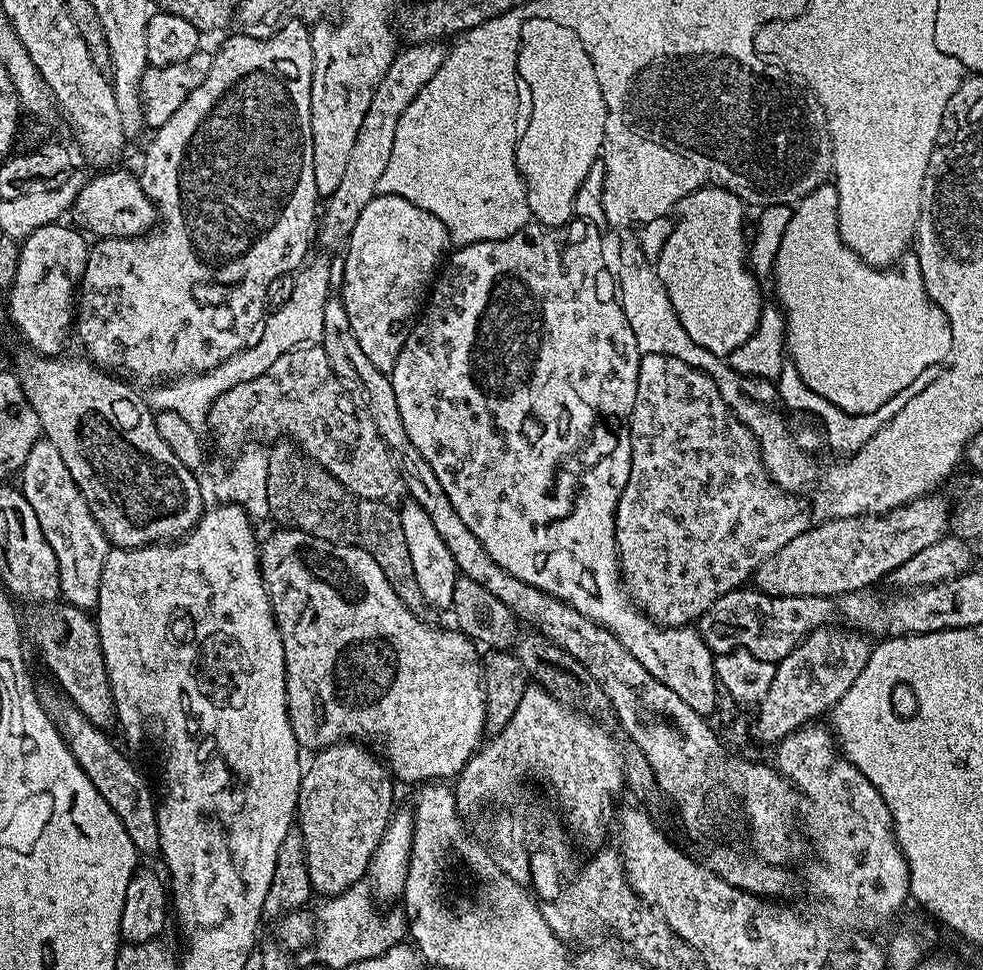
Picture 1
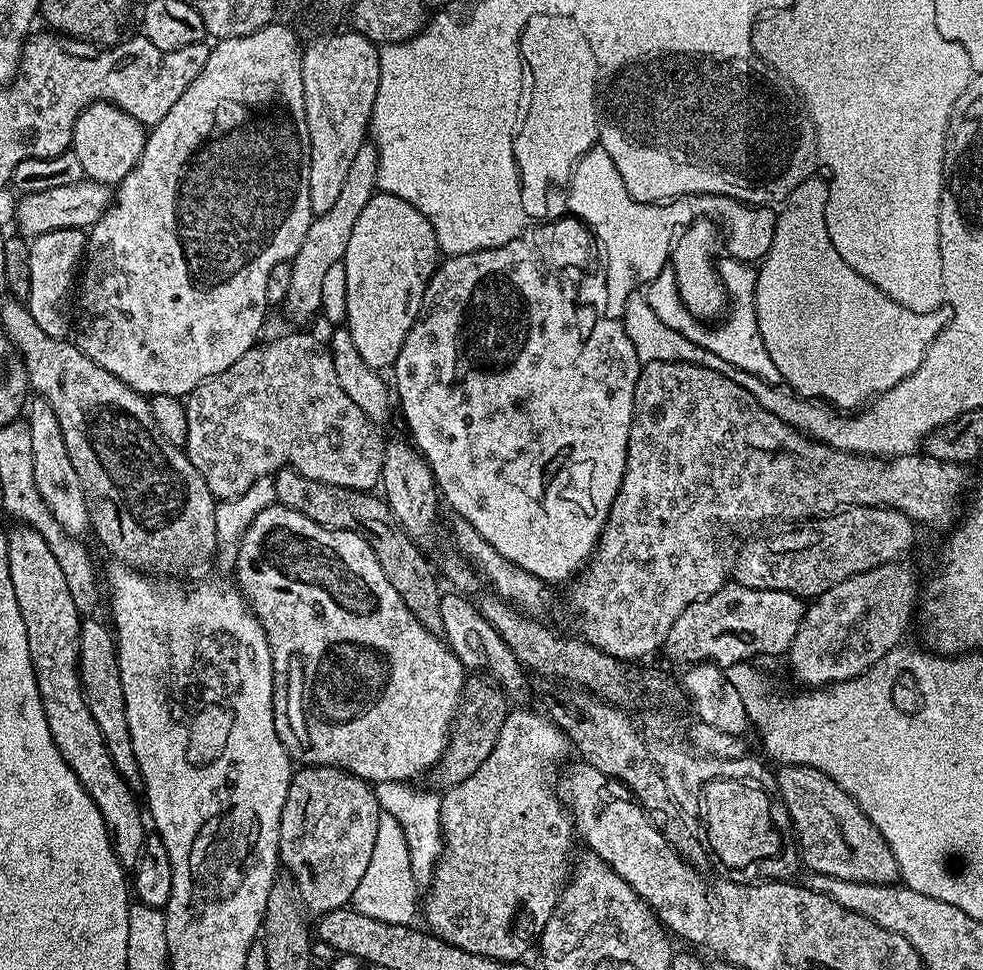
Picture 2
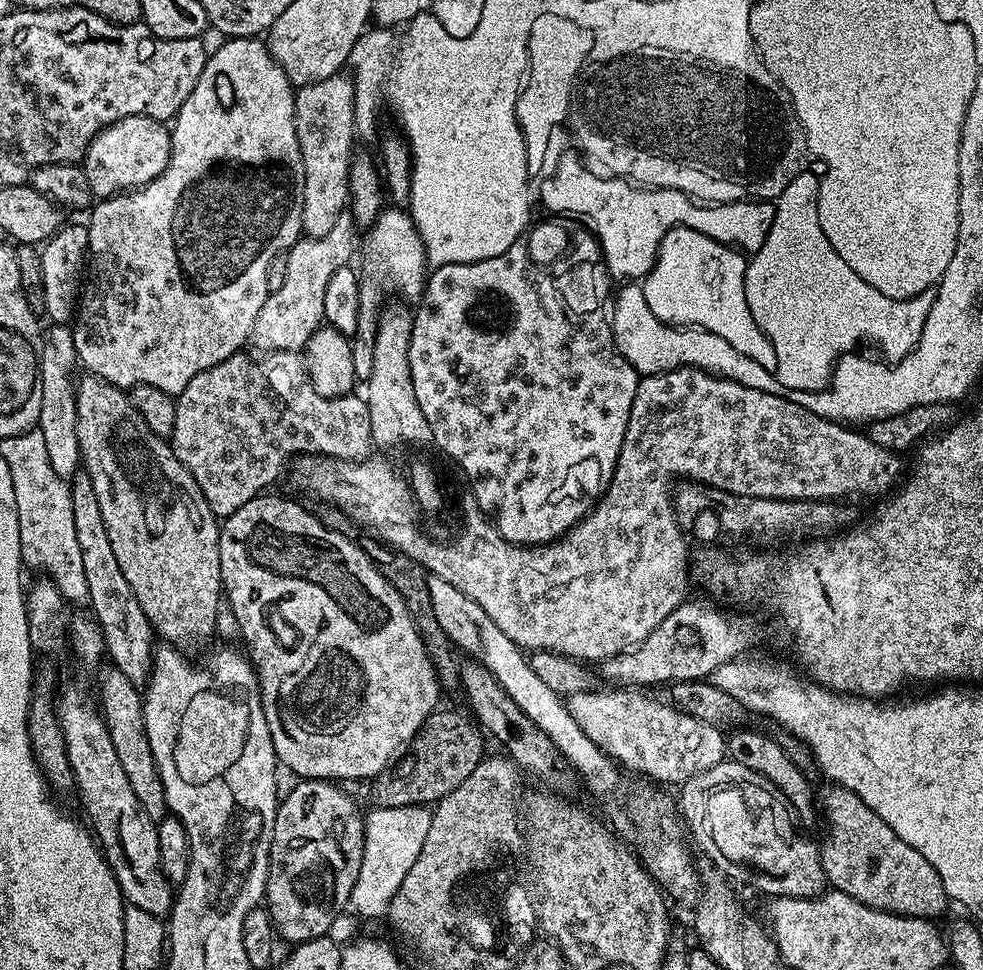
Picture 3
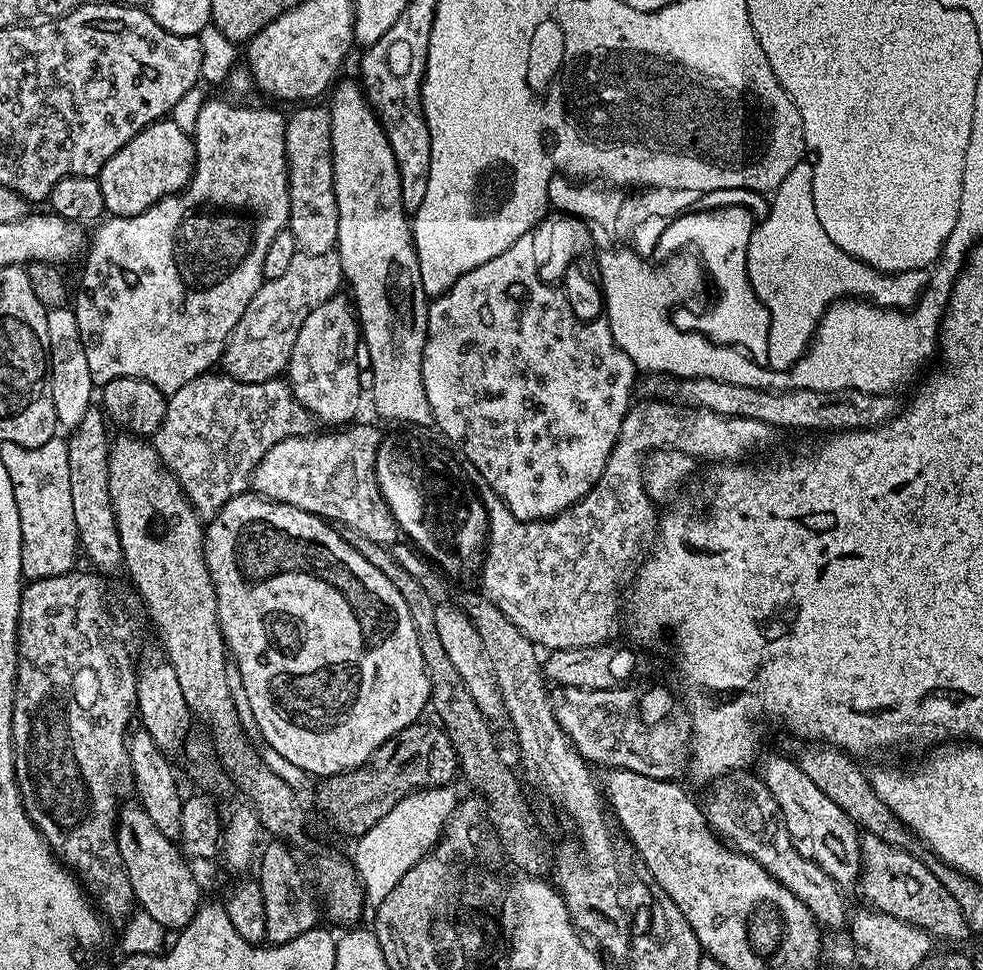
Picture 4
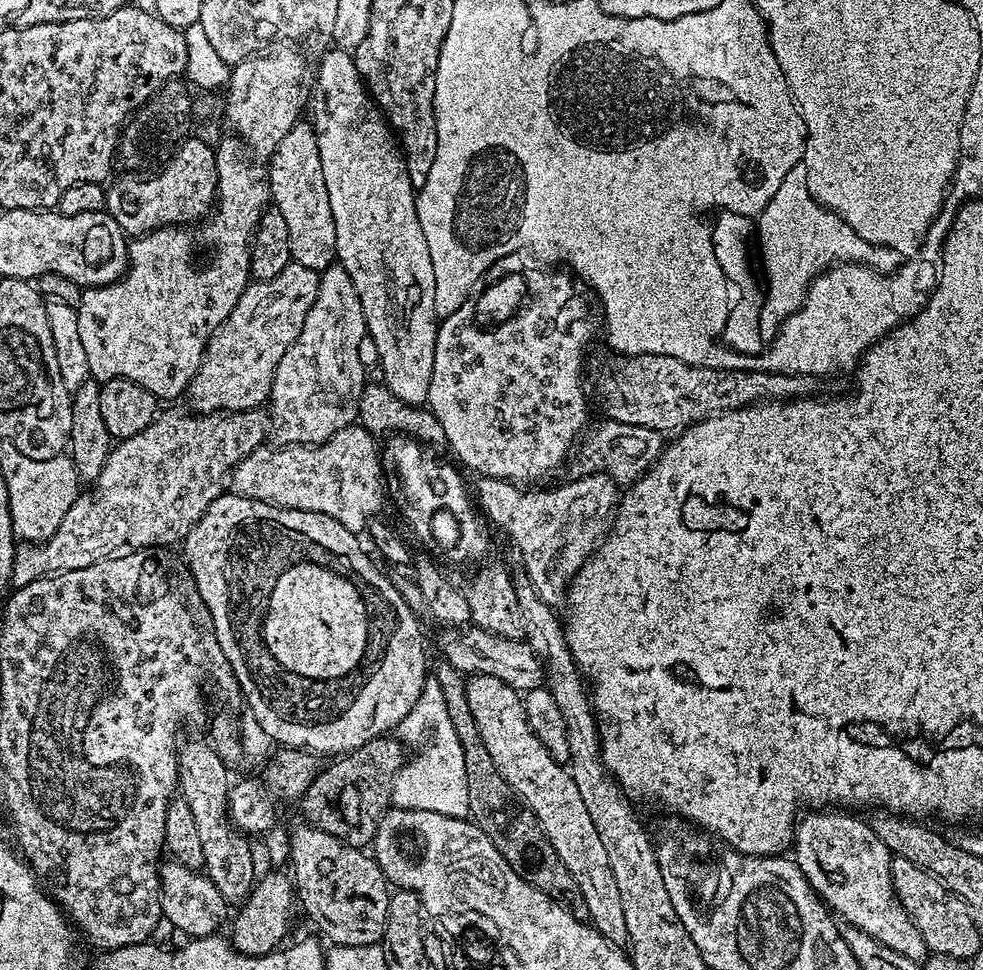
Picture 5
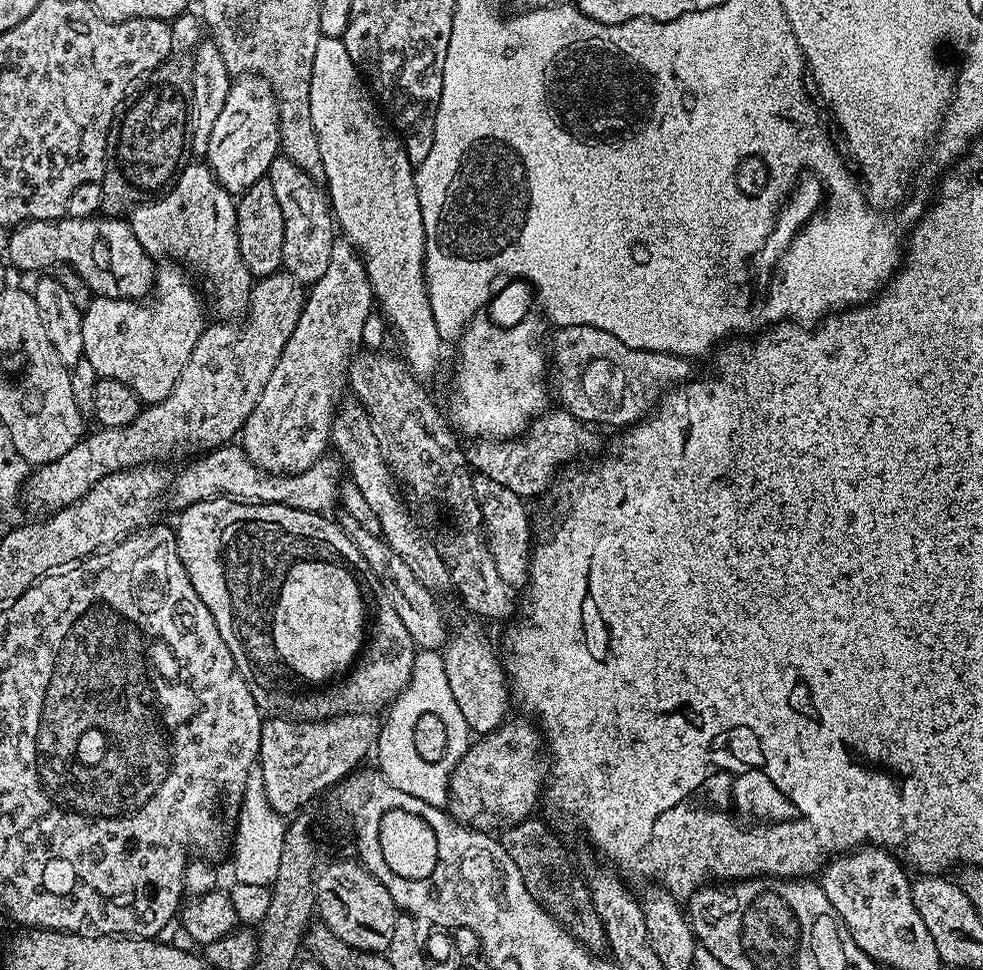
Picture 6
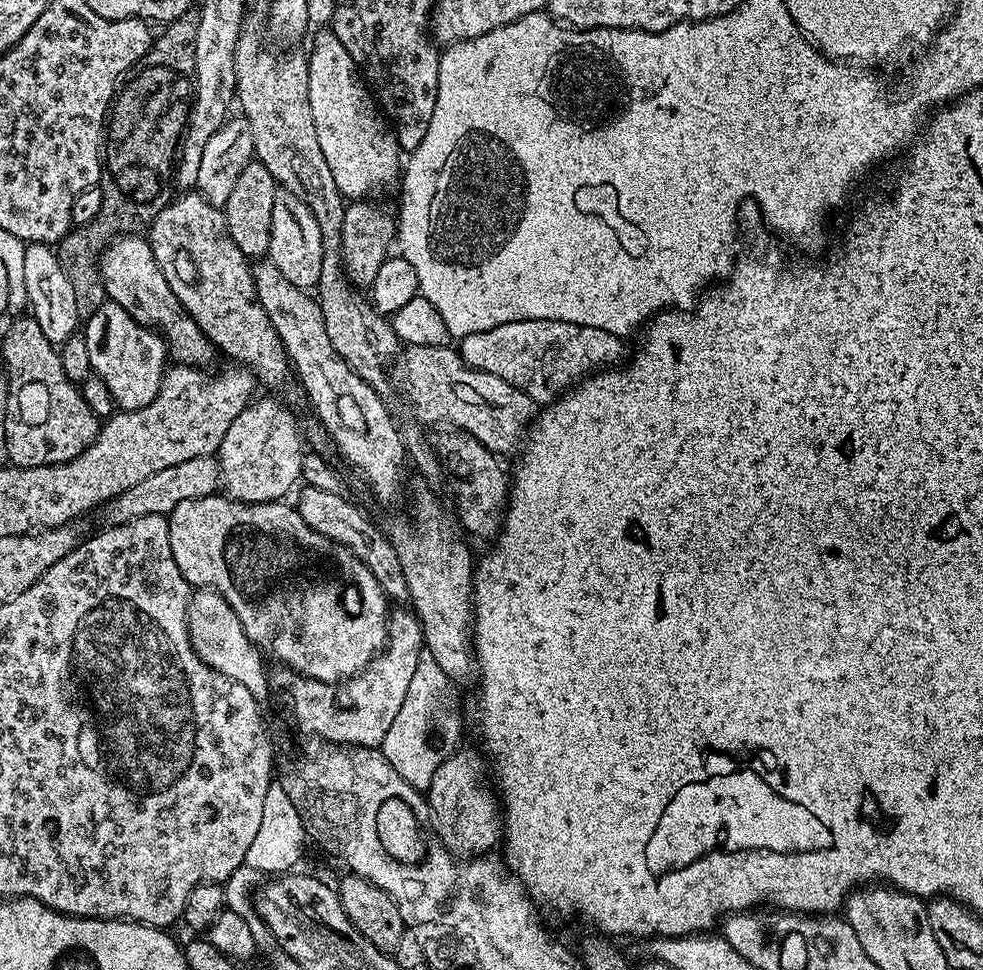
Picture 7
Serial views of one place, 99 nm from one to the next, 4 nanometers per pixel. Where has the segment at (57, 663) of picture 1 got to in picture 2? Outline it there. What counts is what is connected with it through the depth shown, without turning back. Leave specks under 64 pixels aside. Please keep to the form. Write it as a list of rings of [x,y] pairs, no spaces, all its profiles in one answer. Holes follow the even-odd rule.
[[[88,618],[80,625],[80,685],[86,698],[86,706],[90,706],[90,714],[94,714],[94,722],[98,722],[98,730],[102,730],[102,738],[106,750],[110,750],[110,758],[123,780],[128,781],[128,787],[136,790],[141,787],[138,762],[134,758],[134,746],[130,742],[130,726],[126,722],[126,698],[122,698],[122,678],[118,670],[116,657],[116,641],[114,632],[107,623],[99,618]]]

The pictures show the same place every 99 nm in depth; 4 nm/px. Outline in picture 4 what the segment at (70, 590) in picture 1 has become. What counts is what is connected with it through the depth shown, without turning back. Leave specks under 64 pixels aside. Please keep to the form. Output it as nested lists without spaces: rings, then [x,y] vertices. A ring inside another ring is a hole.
[[[71,307],[49,308],[46,331],[50,337],[48,375],[52,382],[56,423],[61,429],[73,430],[79,426],[88,408],[94,404],[94,385],[90,378],[90,366],[86,363],[86,346],[82,346],[82,334],[78,334],[78,318],[75,311]]]

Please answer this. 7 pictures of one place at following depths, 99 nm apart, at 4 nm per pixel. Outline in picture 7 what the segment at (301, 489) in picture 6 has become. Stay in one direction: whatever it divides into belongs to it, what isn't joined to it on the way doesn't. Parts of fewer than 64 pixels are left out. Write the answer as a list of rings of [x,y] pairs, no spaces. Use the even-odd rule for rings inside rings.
[[[215,455],[190,458],[186,462],[178,462],[178,466],[166,466],[166,470],[158,470],[158,474],[150,474],[150,478],[138,482],[138,486],[130,486],[130,490],[108,501],[107,523],[109,525],[125,524],[134,518],[142,518],[146,514],[167,516],[174,510],[174,506],[178,506],[178,502],[190,502],[203,496],[213,495],[221,484],[221,468]]]

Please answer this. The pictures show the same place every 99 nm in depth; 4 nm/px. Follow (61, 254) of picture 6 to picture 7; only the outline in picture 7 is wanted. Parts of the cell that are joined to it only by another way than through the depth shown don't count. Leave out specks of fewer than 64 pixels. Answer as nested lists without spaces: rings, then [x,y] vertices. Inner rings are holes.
[[[124,234],[113,240],[100,258],[100,273],[108,300],[122,306],[122,310],[126,310],[126,314],[130,314],[134,322],[163,336],[168,355],[177,365],[203,365],[203,360],[214,352],[214,345],[189,318],[174,290],[170,290],[170,282],[166,282],[154,258],[154,250],[143,235]]]

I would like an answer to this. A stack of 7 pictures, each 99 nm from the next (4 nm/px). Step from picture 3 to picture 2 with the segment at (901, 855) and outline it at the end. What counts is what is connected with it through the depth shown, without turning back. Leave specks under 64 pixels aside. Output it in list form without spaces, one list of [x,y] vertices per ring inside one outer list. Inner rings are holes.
[[[785,764],[775,773],[775,786],[779,803],[788,813],[803,867],[809,872],[826,874],[830,878],[842,878],[846,882],[866,882],[867,884],[894,884],[900,880],[900,866],[886,838],[870,822],[870,818],[858,806],[858,802],[838,782],[831,780],[822,770],[811,768],[809,764]]]

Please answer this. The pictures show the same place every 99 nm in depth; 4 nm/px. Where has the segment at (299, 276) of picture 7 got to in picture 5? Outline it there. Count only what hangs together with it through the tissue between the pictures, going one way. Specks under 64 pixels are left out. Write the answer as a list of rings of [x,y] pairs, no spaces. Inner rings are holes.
[[[311,123],[290,126],[286,138],[278,142],[272,156],[267,157],[268,191],[275,211],[286,218],[290,229],[290,254],[295,263],[321,273],[336,260],[334,214],[330,214],[330,194],[326,194],[326,178],[322,178],[322,158],[318,158],[318,138]]]

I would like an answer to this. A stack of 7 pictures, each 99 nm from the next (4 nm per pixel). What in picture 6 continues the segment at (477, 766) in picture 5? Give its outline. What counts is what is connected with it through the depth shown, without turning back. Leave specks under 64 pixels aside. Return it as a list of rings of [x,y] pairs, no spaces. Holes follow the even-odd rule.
[[[536,819],[505,827],[498,836],[500,845],[514,858],[514,866],[518,866],[518,874],[522,874],[522,882],[526,882],[526,890],[530,890],[534,902],[544,907],[586,951],[603,953],[608,946],[606,926],[602,926],[602,918],[598,918],[598,910],[594,910],[585,877],[576,873],[563,842]]]

